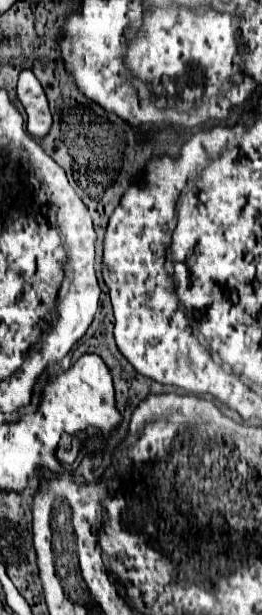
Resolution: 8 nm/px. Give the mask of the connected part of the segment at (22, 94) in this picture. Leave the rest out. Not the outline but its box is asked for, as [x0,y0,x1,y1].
[17,69,51,135]

